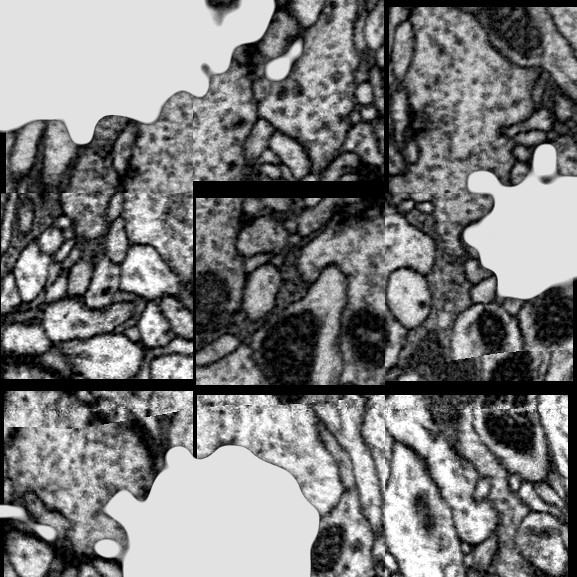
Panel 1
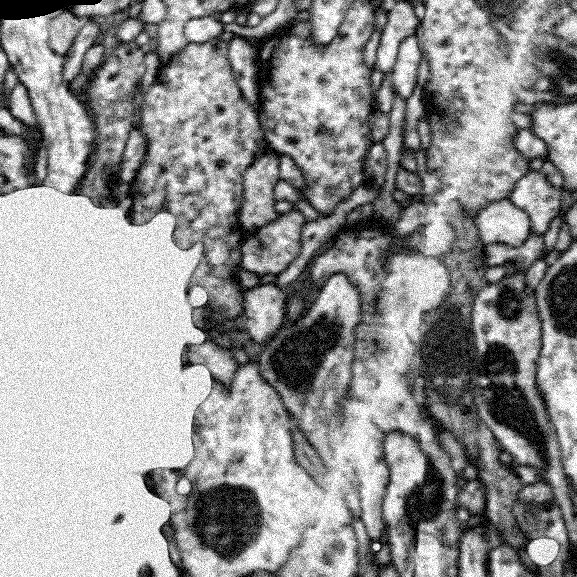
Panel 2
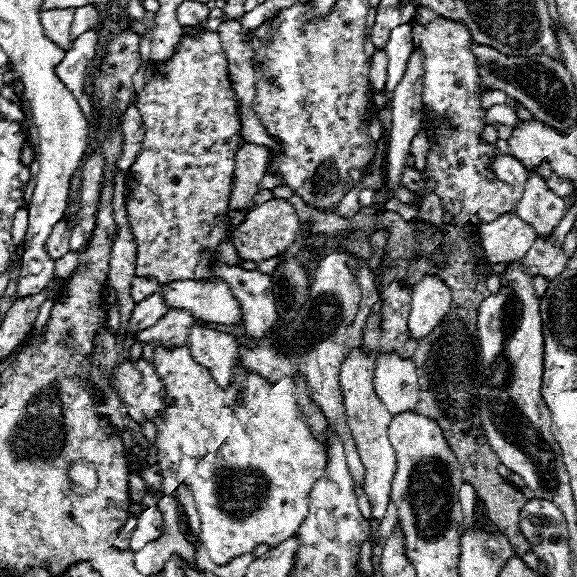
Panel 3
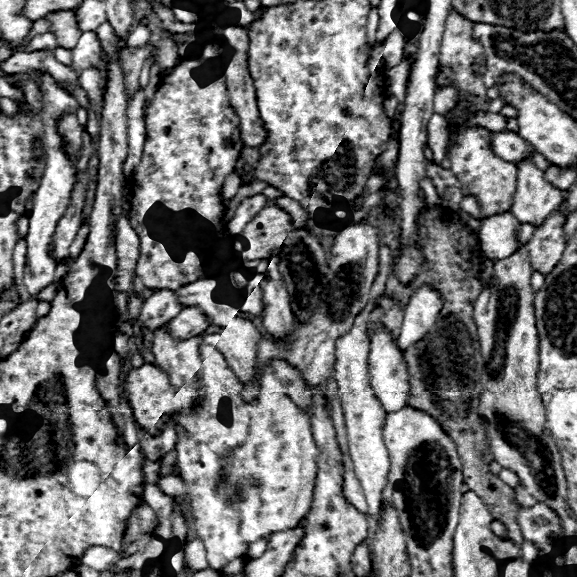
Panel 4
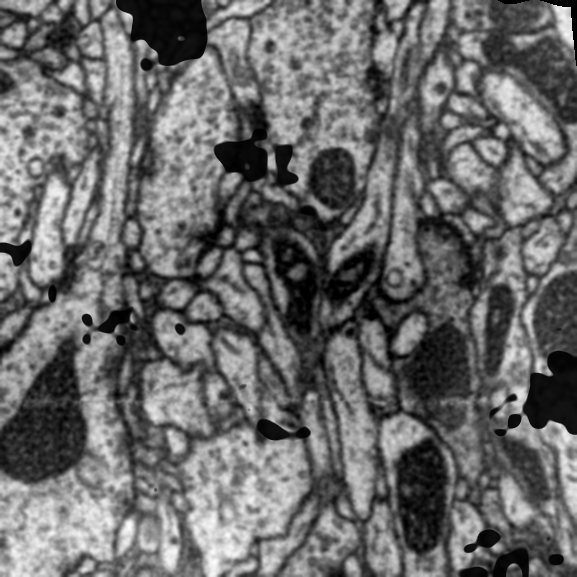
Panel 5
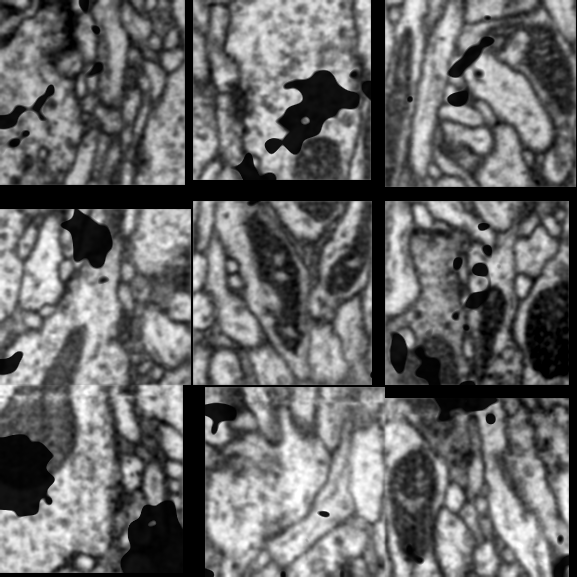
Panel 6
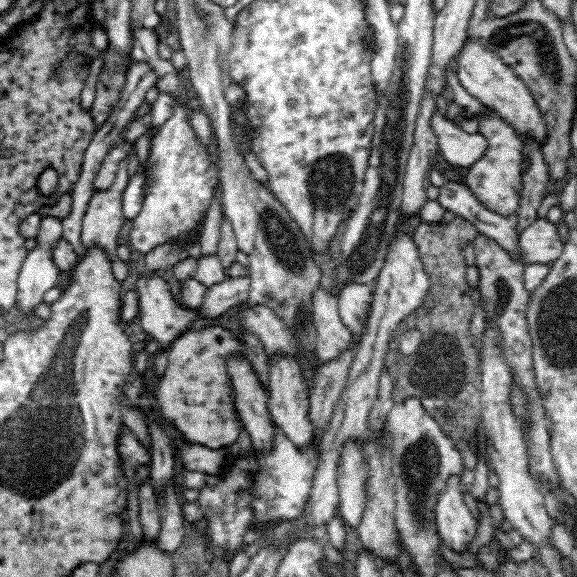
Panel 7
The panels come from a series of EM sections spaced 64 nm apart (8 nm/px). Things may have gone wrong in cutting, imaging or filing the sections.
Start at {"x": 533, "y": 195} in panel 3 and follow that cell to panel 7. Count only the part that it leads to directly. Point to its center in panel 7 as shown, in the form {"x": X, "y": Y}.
{"x": 497, "y": 180}

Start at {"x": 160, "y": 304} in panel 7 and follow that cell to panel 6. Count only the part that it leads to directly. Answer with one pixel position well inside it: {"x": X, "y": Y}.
{"x": 169, "y": 344}

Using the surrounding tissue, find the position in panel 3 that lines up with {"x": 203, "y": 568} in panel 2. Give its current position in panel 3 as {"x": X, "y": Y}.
{"x": 215, "y": 538}

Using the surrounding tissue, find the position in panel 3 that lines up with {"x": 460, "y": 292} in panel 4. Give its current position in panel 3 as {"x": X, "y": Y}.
{"x": 463, "y": 293}

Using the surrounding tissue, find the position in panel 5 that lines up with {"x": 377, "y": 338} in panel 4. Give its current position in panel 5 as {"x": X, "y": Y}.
{"x": 371, "y": 347}

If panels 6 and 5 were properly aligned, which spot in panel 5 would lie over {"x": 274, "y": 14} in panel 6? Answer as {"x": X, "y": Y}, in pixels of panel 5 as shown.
{"x": 289, "y": 27}

